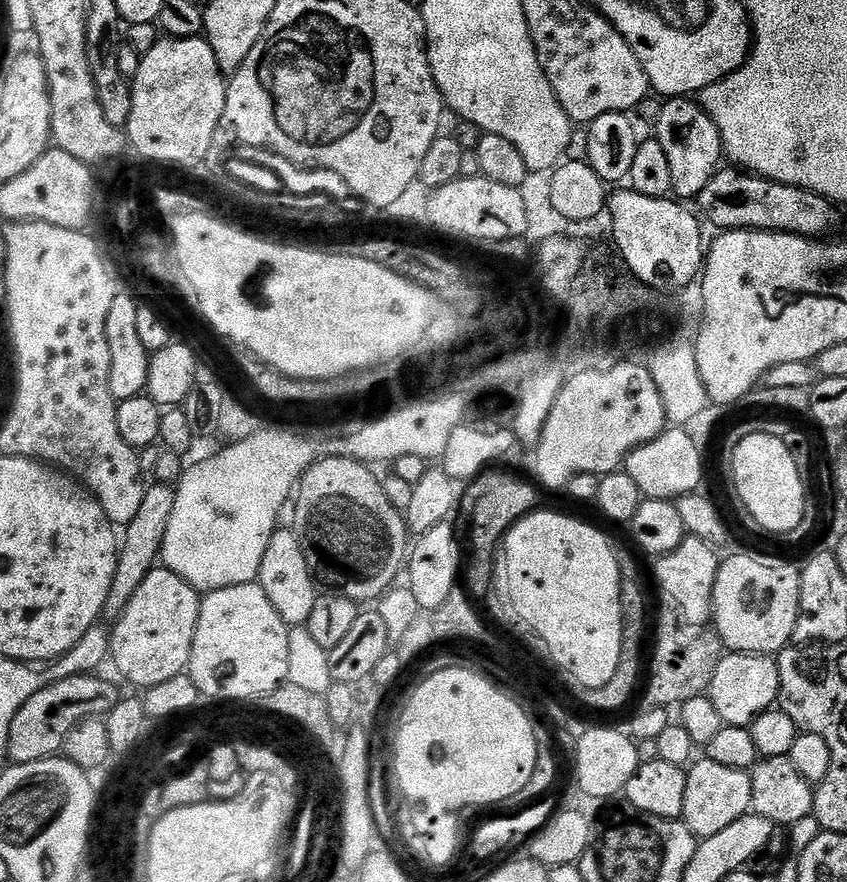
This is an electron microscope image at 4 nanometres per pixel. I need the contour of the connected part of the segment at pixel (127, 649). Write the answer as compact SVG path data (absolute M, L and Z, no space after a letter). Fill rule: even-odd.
M156 566L146 574L141 586L135 591L129 605L126 606L120 619L117 620L110 635L110 660L116 663L116 668L132 684L137 684L140 690L154 688L160 683L169 682L175 675L186 672L190 662L190 654L194 646L194 630L200 617L200 602L202 596L180 576L179 571Z

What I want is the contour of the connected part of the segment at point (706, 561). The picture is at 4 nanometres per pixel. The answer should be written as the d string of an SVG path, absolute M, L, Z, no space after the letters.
M685 535L678 550L659 557L656 564L656 584L660 592L681 612L683 619L690 626L705 626L712 618L712 587L722 563L717 549L702 542L702 538Z

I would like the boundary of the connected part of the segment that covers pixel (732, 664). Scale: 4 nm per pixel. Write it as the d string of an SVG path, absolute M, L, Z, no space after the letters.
M733 652L721 655L707 690L718 714L729 728L748 728L763 712L779 701L778 666L771 655L755 656L753 652Z

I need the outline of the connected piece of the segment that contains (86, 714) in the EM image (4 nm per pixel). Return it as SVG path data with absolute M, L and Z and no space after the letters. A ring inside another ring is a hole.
M96 674L75 676L48 684L14 716L8 739L9 759L15 764L25 764L57 755L63 749L70 730L86 719L107 717L121 699L122 693L117 686Z

